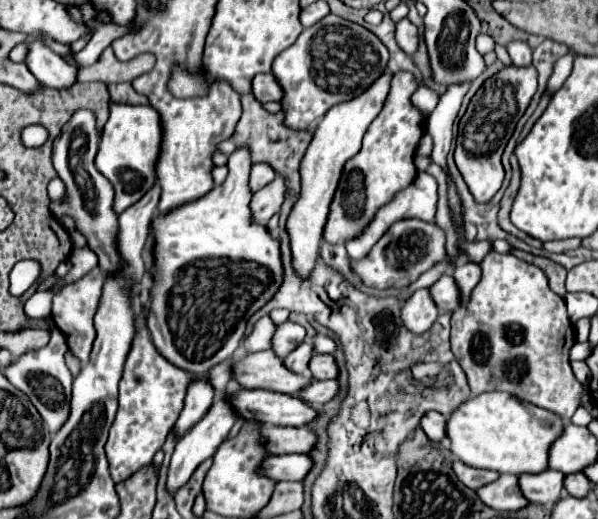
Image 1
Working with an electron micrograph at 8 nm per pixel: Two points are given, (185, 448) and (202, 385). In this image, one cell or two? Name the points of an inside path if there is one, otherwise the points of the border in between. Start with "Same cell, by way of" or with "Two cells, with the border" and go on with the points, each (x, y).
Two cells, with the border (177, 440), (182, 439), (198, 421), (202, 420), (202, 417), (212, 407), (213, 398), (216, 395)

